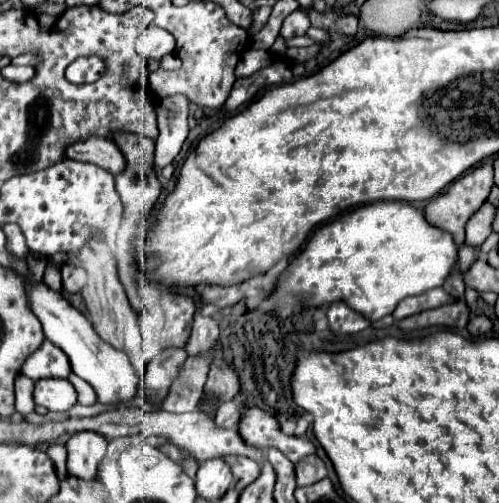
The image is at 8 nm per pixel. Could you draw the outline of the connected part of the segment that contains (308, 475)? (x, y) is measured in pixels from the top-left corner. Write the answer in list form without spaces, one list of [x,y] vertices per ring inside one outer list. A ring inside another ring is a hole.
[[[309,455],[309,457],[301,459],[295,465],[295,473],[297,473],[297,485],[299,487],[313,485],[313,483],[317,483],[317,481],[321,481],[321,479],[327,477],[325,463],[317,455]]]

